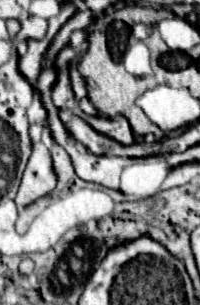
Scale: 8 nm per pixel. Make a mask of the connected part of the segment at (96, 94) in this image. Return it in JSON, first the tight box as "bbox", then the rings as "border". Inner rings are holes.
{"bbox":[78,41,170,139],"border":[[[88,41],[88,51],[80,57],[78,61],[78,71],[82,75],[82,79],[86,81],[86,89],[88,89],[88,99],[92,101],[92,105],[96,107],[98,115],[104,115],[104,117],[114,117],[114,115],[124,115],[132,127],[134,133],[138,135],[146,135],[146,133],[154,133],[158,135],[158,139],[164,137],[164,131],[158,129],[146,115],[144,111],[134,103],[138,93],[142,93],[142,89],[150,89],[154,85],[170,85],[166,83],[166,69],[162,69],[162,65],[158,65],[158,55],[152,53],[154,57],[154,71],[152,75],[146,75],[148,79],[148,87],[146,87],[146,79],[138,79],[134,75],[130,75],[128,71],[124,71],[124,63],[120,61],[122,59],[122,53],[124,49],[128,47],[130,41],[110,41],[110,47],[108,47],[108,41]]]}

